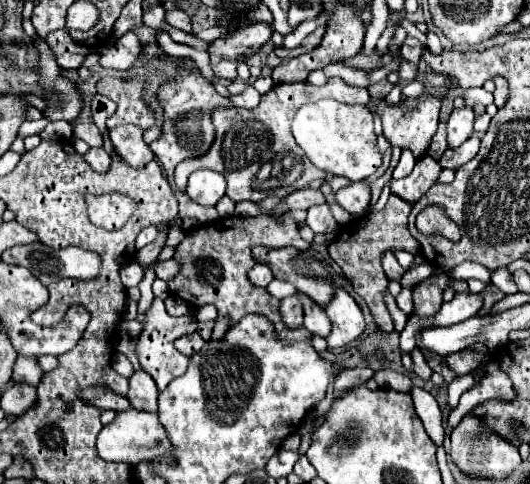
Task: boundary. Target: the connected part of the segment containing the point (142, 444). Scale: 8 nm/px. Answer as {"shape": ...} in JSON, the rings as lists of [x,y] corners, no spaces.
{"shape":[[[133,407],[125,413],[119,413],[113,423],[103,427],[97,439],[97,453],[105,461],[125,461],[129,465],[137,465],[139,461],[149,461],[165,451],[173,451],[173,447],[169,445],[169,439],[165,437],[165,429],[161,429],[157,415],[141,413]]]}

